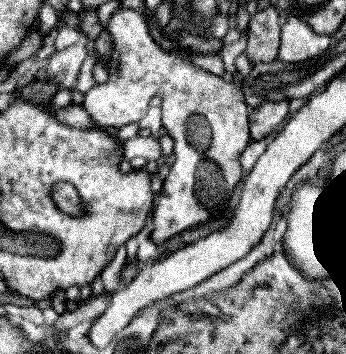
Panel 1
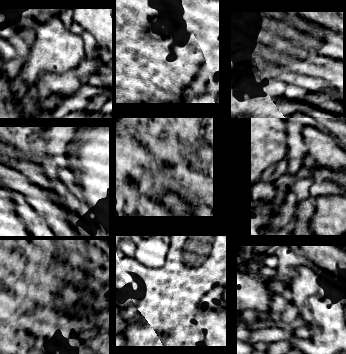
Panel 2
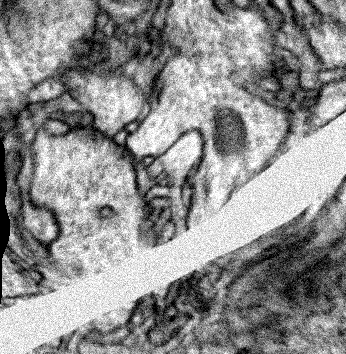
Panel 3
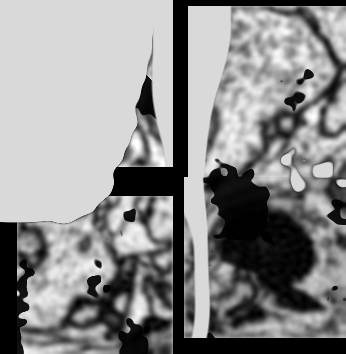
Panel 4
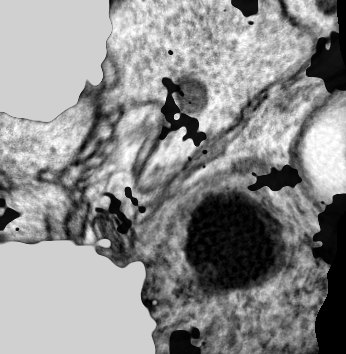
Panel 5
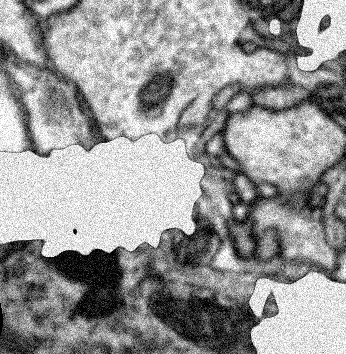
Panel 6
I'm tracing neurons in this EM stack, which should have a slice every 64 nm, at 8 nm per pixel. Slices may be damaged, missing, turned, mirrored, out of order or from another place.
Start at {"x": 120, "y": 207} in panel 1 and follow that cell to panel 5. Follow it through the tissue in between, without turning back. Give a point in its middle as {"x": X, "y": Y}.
{"x": 27, "y": 137}

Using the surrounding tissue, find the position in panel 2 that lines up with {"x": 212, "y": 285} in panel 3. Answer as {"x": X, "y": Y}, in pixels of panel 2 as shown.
{"x": 289, "y": 260}

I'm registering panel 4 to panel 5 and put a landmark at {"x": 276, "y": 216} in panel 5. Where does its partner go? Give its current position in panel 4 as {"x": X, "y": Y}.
{"x": 313, "y": 215}

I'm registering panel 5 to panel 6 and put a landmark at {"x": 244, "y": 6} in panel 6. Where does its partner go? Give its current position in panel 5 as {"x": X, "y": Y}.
{"x": 119, "y": 0}

